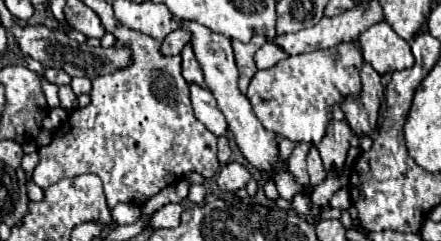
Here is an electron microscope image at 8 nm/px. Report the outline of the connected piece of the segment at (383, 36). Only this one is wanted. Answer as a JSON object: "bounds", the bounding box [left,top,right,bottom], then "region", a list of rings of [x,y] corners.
{"bounds":[359,21,415,75],"region":[[[381,21],[359,35],[359,45],[365,61],[379,73],[387,75],[413,67],[415,57],[405,39],[401,39],[389,23]]]}

